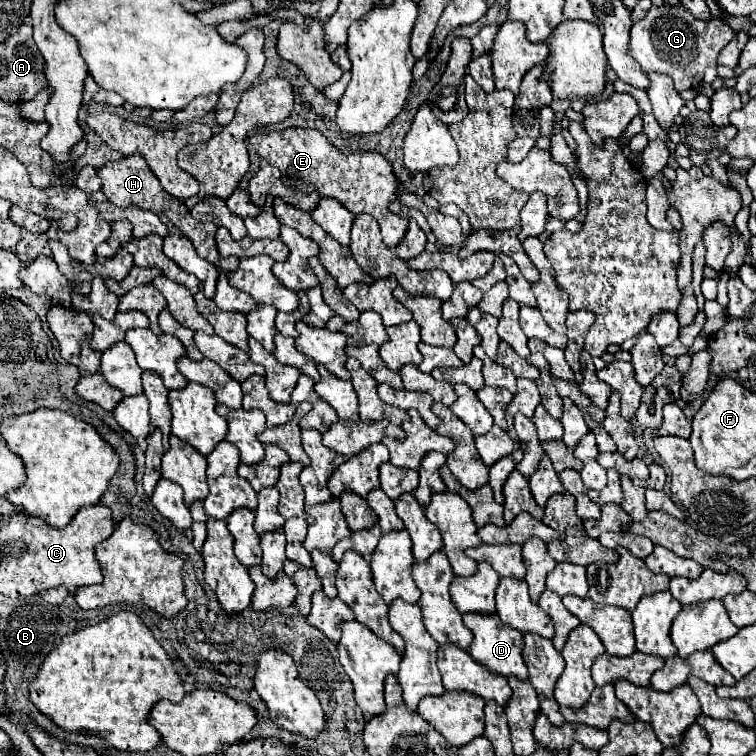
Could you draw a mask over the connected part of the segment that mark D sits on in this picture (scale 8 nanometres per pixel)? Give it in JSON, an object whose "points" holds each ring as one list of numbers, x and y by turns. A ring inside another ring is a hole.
{"points":[[466,613,464,615,464,623,466,627,472,631,474,641,468,647,468,653,472,655,474,661,480,661,482,665,486,665,486,669,490,669,496,675,502,677,518,677,522,681,528,679,528,669,522,661,522,647,524,647,524,635,516,629,510,629,508,625,504,625,498,615,478,615,478,613]]}

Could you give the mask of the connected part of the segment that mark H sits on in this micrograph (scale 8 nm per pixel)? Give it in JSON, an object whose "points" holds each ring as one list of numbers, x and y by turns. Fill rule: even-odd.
{"points":[[132,155,132,157,124,157,124,159,120,159,120,161,114,161,114,163,106,163,104,167,98,169,98,177,102,179,102,193,108,197,110,203,114,203,114,205,118,205,118,207,136,205,136,207,140,207,140,209,144,209,144,211,152,211,152,213,156,213,156,215,164,213,164,215,170,219,170,223,174,223,174,225,192,241,194,249,198,251,198,255,200,255,202,259,206,259,208,263,216,265,216,267,222,269,222,271,234,271,234,269,236,269,236,267,234,267,234,257,220,257,218,251,216,251,214,235,216,235,218,227,216,227,214,223,200,223,200,221,196,221,196,219,190,215,190,211,188,211,188,207,184,205,184,201,180,201,180,199,176,199,176,197,170,197,170,195,160,187,160,181,158,181,156,175,150,171,150,167,146,165,144,157]]}

